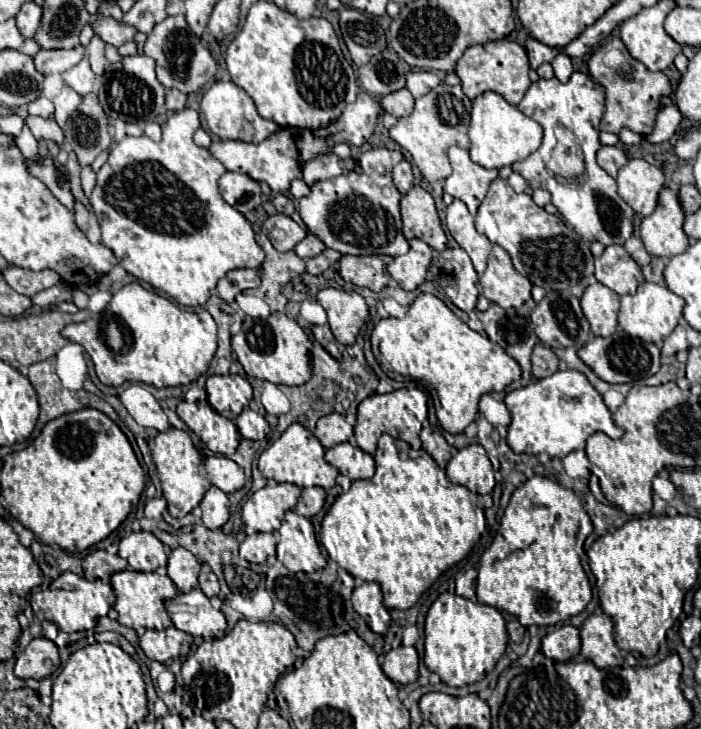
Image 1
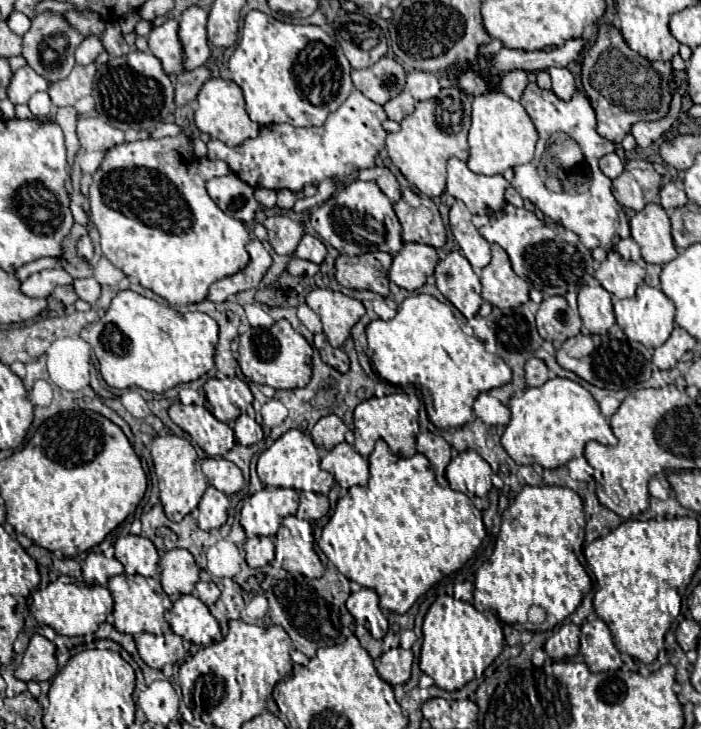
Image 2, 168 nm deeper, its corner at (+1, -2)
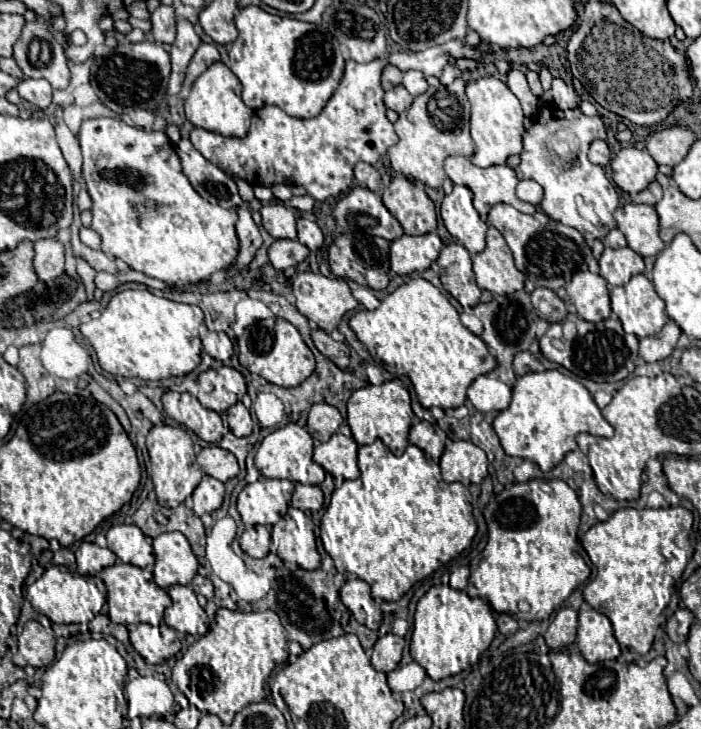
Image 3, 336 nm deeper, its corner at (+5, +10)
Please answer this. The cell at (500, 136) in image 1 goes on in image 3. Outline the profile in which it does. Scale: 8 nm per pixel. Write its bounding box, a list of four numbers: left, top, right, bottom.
[466,76,524,166]

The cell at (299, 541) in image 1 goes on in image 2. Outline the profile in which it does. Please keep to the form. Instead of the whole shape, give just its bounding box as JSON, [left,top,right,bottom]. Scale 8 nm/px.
[274,516,324,578]

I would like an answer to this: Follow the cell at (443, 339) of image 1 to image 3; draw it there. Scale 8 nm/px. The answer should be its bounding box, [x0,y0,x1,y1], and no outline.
[350,278,498,410]

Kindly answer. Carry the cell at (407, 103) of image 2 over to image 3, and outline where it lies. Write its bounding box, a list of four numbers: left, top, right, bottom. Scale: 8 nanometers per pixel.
[384,86,414,112]

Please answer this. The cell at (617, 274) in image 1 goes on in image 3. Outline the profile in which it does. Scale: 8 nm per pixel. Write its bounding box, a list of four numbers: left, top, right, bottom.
[600,248,644,286]

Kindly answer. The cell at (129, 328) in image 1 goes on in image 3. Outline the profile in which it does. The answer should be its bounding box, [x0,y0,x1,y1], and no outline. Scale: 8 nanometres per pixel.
[80,288,204,380]

